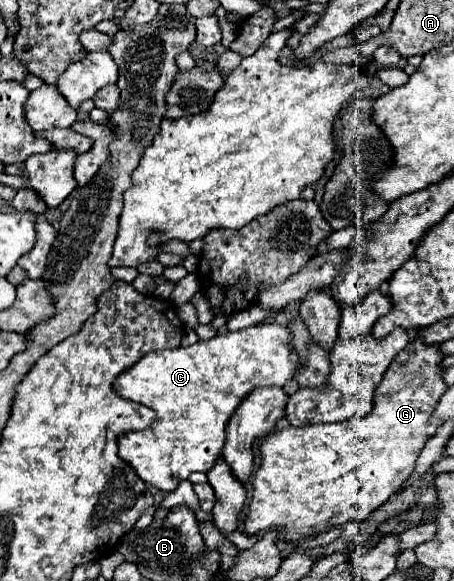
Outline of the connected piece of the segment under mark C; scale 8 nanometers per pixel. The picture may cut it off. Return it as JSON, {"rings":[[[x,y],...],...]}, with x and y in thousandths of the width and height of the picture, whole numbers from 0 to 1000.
{"rings":[[[575,556],[531,570],[504,570],[500,577],[474,577],[469,583],[434,587],[416,597],[324,608],[253,652],[249,670],[258,673],[258,680],[337,704],[346,711],[346,721],[315,742],[262,749],[262,787],[280,793],[280,800],[289,800],[306,824],[315,824],[324,835],[377,849],[421,814],[456,814],[474,800],[496,762],[496,731],[544,676],[553,676],[562,666],[623,666],[632,656],[645,652],[654,635],[659,614],[641,594],[641,570],[610,556]]]}

